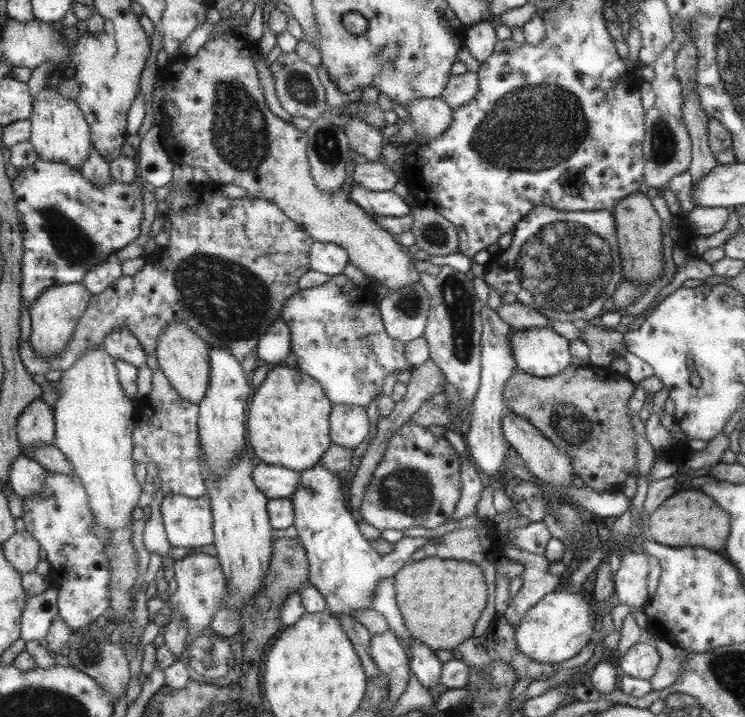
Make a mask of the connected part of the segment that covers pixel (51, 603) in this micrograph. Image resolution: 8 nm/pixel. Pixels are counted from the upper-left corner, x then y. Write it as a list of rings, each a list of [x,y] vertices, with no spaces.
[[[50,585],[45,592],[26,597],[21,613],[19,639],[27,642],[43,642],[53,619],[58,614],[56,598],[58,590]]]

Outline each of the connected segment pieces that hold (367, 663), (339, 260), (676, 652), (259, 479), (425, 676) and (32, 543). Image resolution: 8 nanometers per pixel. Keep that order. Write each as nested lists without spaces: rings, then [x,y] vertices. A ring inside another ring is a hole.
[[[340,614],[334,616],[341,623],[342,629],[349,636],[350,643],[353,644],[354,650],[358,653],[362,669],[366,673],[366,680],[376,678],[376,674],[379,674],[380,671],[370,655],[369,641],[371,641],[372,634],[351,616],[341,616]]]
[[[313,242],[309,254],[310,271],[335,276],[345,268],[348,262],[347,253],[339,246]]]
[[[660,639],[653,646],[660,655],[660,661],[654,670],[653,676],[648,680],[651,685],[650,690],[663,690],[663,688],[667,688],[677,680],[680,666],[686,656],[684,656],[685,652],[683,650],[677,649]]]
[[[259,463],[254,466],[253,481],[266,498],[290,499],[299,482],[300,471]]]
[[[411,642],[406,647],[409,654],[410,671],[426,689],[435,688],[441,672],[441,662],[434,651],[426,648],[421,642]]]
[[[15,531],[10,538],[1,543],[5,560],[22,577],[28,572],[34,572],[39,562],[39,545],[27,531]]]

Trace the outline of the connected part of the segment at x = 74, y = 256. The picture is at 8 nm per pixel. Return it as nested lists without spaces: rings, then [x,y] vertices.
[[[38,159],[19,170],[12,180],[14,198],[22,225],[22,282],[21,297],[26,308],[31,308],[35,299],[51,286],[79,283],[100,262],[112,258],[124,246],[139,236],[141,222],[141,190],[137,183],[110,181],[107,186],[97,187],[79,174],[75,167],[66,163],[43,162]]]

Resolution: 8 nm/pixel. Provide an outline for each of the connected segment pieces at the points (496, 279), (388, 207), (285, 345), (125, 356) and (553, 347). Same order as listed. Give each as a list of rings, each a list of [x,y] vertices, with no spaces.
[[[544,204],[531,208],[515,226],[509,246],[500,249],[478,272],[491,290],[497,290],[499,294],[511,292],[515,294],[516,302],[532,307],[548,318],[563,322],[575,322],[579,318],[587,322],[601,314],[603,302],[612,297],[618,282],[623,279],[614,215],[606,210],[567,212]]]
[[[353,184],[350,196],[367,215],[402,217],[411,214],[412,207],[393,191],[371,191]]]
[[[280,318],[259,339],[256,356],[262,367],[283,364],[290,357],[290,329]]]
[[[122,326],[117,330],[111,330],[101,345],[113,362],[123,361],[135,369],[146,364],[146,354],[143,352],[142,346]]]
[[[550,327],[522,328],[512,330],[510,336],[511,352],[516,370],[535,378],[555,377],[568,368],[576,367],[575,356],[570,353],[571,338],[561,337]]]

